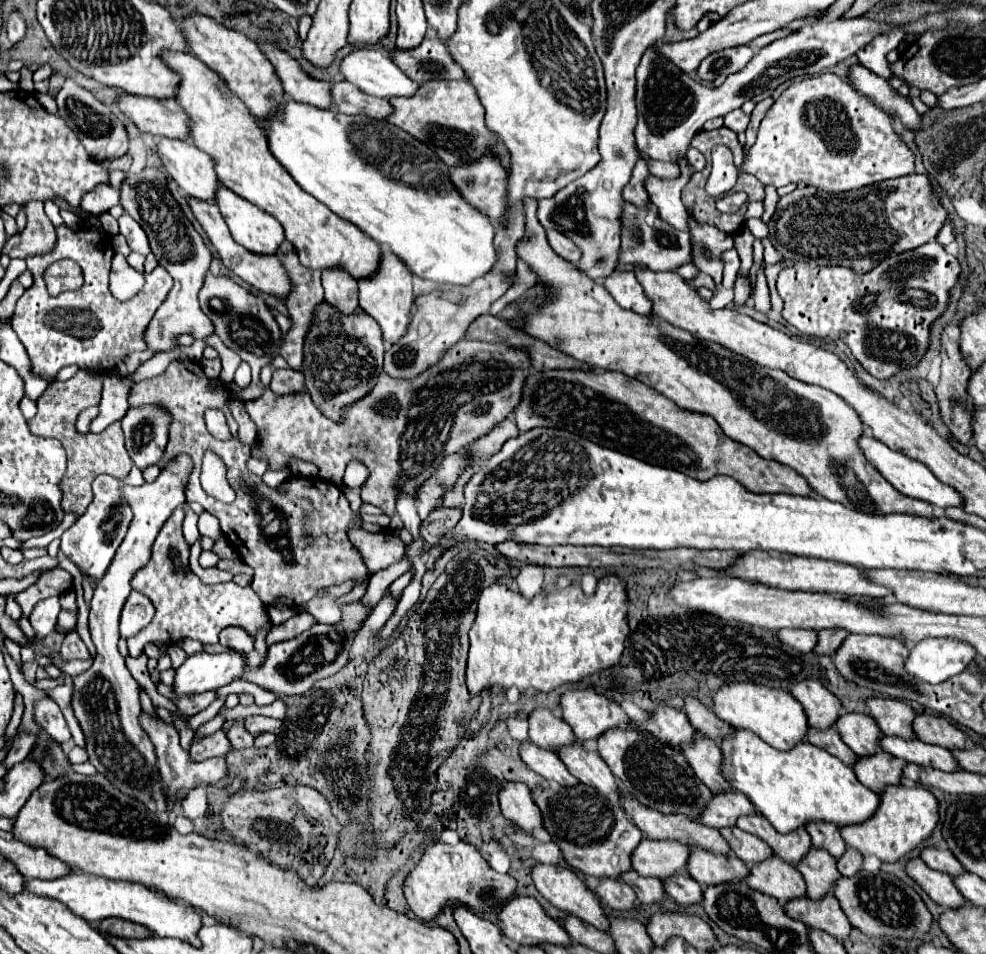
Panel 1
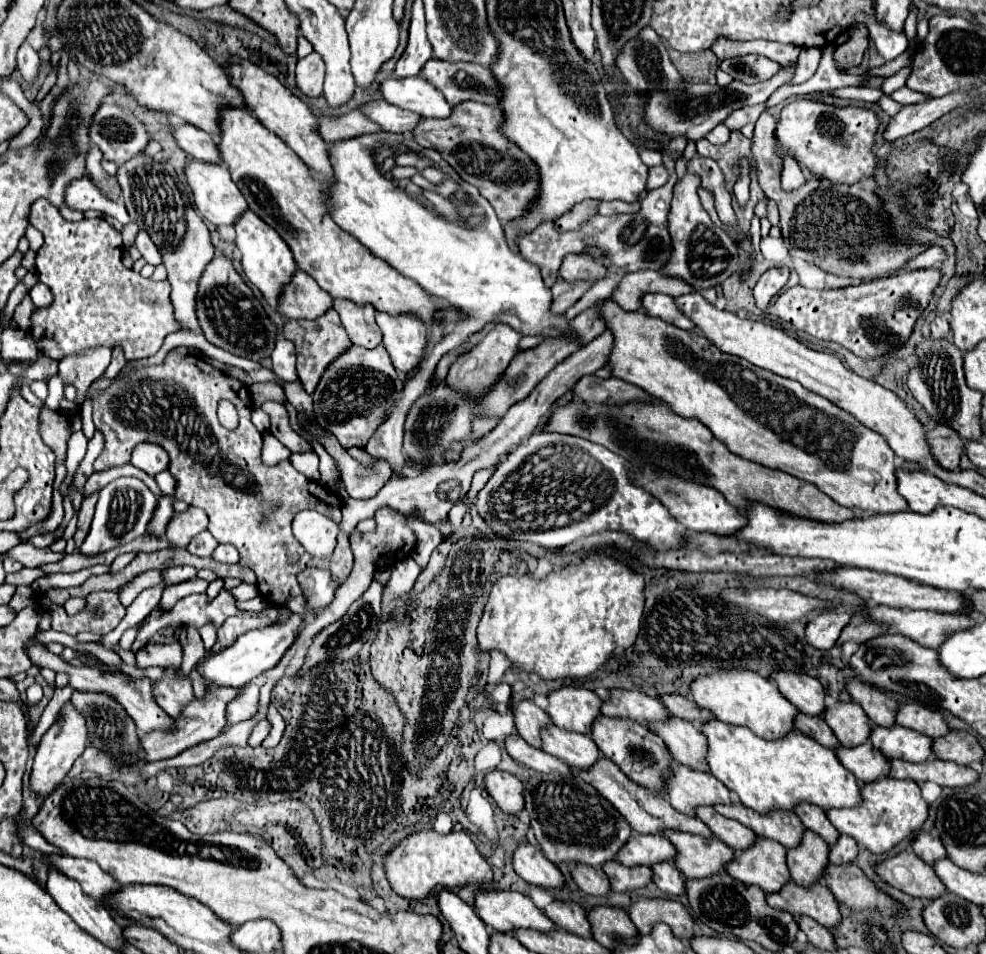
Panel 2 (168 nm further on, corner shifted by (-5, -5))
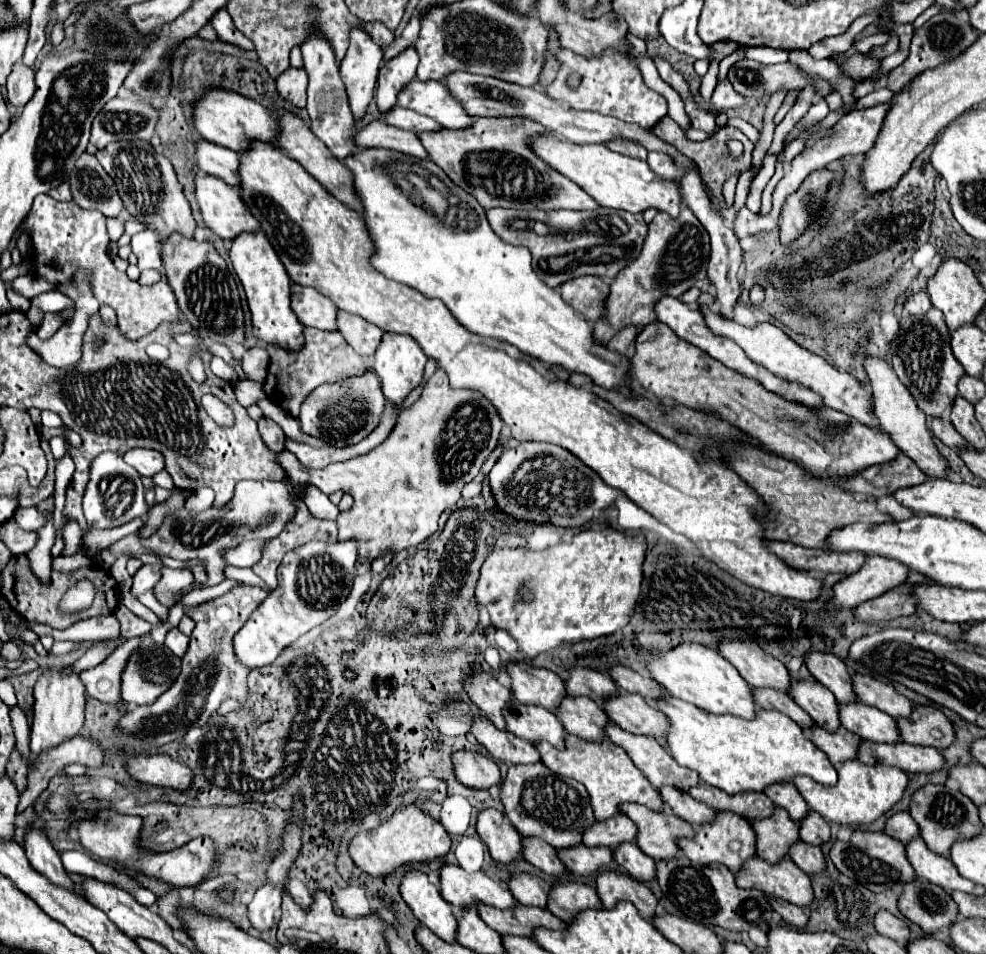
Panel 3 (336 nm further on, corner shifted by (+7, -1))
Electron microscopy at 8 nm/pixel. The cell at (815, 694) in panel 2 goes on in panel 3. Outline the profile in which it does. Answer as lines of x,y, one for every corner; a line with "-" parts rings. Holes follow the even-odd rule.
721,639
719,653
727,657
727,661
741,673
741,677
751,687
763,687
763,689
769,687
789,693
793,683
789,669
775,657
767,655
755,641

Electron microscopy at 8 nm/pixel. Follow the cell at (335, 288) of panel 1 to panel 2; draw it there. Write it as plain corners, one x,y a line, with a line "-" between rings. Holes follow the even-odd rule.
335,299
333,309
339,313
341,323
351,337
355,345
361,345
365,349
375,349
381,341
381,329
375,323
375,309
371,305
355,305
345,299

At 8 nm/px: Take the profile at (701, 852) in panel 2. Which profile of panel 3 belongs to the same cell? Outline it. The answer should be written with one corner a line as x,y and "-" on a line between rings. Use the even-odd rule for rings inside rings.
629,803
629,805
623,805
621,811
635,821
639,833
637,833
637,845
643,853
647,853
649,857
653,857
655,861
669,861
669,859
675,859
677,853
679,853
679,839
693,839
695,837
695,829
693,825
689,825
687,821
675,817
673,813
653,813
651,809
643,807
643,805
635,805
635,803

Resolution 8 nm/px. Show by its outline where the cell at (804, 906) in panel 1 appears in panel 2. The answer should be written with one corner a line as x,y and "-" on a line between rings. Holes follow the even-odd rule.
789,881
789,885
783,885
783,889
777,893
769,893
765,899
771,907
789,911
795,919
799,915
807,915
823,927
835,927
841,921
839,903
823,881
817,881
809,887

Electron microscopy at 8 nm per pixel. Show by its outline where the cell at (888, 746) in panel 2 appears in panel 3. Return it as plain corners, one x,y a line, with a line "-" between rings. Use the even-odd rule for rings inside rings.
849,703
839,705
839,719
843,727
861,739
875,741
875,743
899,743
901,733
897,721
887,713
873,709
863,703

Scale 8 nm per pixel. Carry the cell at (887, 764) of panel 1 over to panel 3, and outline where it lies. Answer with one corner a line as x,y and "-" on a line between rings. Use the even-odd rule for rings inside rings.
815,725
811,729
811,741
827,753
829,761
833,765
841,765
845,761
851,761
857,757
857,751
859,751
859,743
861,743
861,737
857,737
855,733
849,733
847,729
839,729
837,733
829,733
825,731
823,727

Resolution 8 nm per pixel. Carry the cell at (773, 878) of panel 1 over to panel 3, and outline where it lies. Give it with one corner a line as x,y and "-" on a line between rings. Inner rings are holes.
719,813
717,821
697,827
695,839
683,839
683,841
679,841
679,847
685,857
689,857
691,861
695,861
699,865
721,863
733,873
739,873
747,859
757,857
757,837
755,837
751,823
743,821
743,817
737,817
733,813

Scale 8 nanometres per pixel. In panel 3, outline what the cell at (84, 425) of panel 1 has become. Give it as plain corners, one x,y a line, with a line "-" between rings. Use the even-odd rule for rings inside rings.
31,507
29,513
19,513
19,509
15,511
15,521
17,521
17,525
19,525
23,531
33,531
33,533
37,533
37,531
47,523
47,517
49,517
49,515
45,515
45,511
41,513
37,507

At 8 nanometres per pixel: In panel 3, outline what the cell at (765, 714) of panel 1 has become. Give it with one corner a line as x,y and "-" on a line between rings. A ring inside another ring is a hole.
681,643
675,649
653,659
647,669
649,675
657,683
661,683
673,697
693,703
713,715
735,715
743,719
755,719
759,711
753,701
753,689
737,673
737,669
717,651
699,643

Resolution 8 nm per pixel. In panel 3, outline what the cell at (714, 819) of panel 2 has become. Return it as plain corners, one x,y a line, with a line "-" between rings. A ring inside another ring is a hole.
665,785
665,789
661,789
659,793
661,793
663,801
671,807
671,811
673,811
677,817
685,819
687,823
691,823
691,825
695,825
695,827
699,827
699,825
703,825
703,823
711,823
711,821
715,821
715,817
717,817
717,811
715,811
715,809
711,809
711,807
705,805
705,803
693,801
693,797
689,797
689,795
683,793
681,789
675,789
675,787
671,787
671,785

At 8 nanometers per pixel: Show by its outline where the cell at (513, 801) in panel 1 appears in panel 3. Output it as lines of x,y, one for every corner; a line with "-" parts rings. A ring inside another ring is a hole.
459,751
453,757
455,777
471,789
489,789
501,785
501,771
493,759
471,751

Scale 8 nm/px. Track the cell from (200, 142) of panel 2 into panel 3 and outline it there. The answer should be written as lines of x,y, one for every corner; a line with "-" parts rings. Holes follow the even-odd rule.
205,139
195,141
195,159
201,171
237,185
237,153

